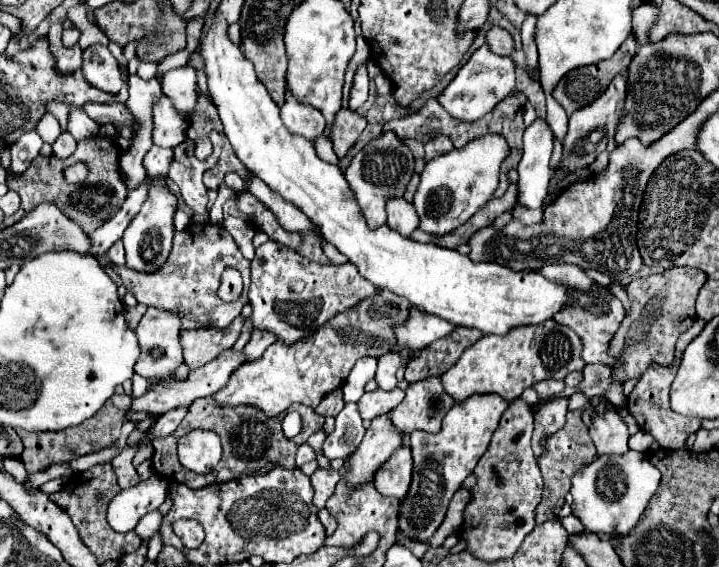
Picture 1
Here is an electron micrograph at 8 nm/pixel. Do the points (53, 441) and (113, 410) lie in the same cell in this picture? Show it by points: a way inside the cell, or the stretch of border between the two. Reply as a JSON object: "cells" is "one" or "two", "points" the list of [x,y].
{"cells":"one","points":[[63,444]]}

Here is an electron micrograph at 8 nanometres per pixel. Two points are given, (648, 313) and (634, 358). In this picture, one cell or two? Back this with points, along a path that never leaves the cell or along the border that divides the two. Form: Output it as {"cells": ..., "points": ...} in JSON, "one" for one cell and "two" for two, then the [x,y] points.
{"cells":"one","points":[[641,336]]}

